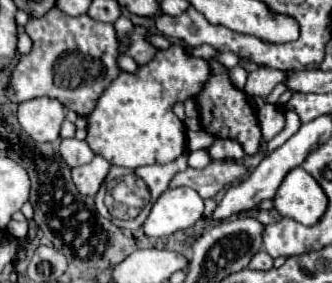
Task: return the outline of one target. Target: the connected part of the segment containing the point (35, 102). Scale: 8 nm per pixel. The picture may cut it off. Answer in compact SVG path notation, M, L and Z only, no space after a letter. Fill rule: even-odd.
M38 97L18 105L18 123L36 141L56 141L64 121L64 105L58 99Z

